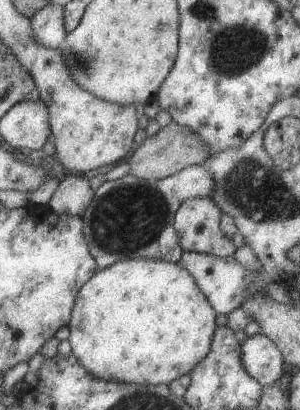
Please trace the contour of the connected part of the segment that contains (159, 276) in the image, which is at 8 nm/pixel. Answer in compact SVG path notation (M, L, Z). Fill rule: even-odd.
M131 259L119 261L112 264L111 267L104 268L93 275L93 278L81 287L80 295L77 297L76 306L73 308L72 319L69 324L72 351L77 355L85 368L95 376L104 378L105 380L116 380L124 383L133 383L138 385L170 385L179 377L191 373L196 366L207 358L207 355L212 351L214 336L216 335L217 327L216 308L213 308L212 302L204 293L204 290L197 284L196 278L185 268L181 263L169 262L161 259Z

